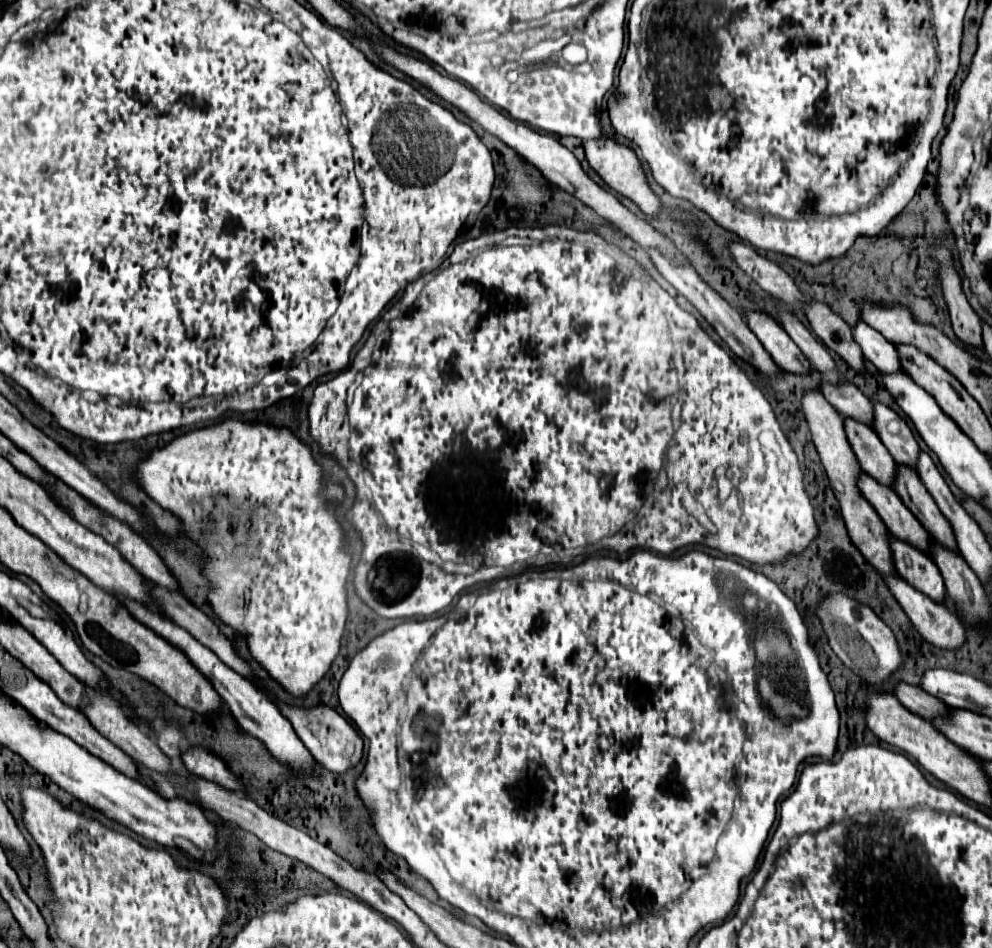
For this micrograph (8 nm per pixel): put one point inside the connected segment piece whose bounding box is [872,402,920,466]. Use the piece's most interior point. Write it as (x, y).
(891, 429)

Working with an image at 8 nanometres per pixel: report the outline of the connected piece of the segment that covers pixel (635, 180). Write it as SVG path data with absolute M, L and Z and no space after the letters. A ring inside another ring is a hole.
M604 138L604 142L584 142L584 150L586 150L586 158L588 158L590 166L600 174L600 178L610 188L614 188L618 194L630 198L644 214L660 216L660 202L658 202L656 194L650 190L650 186L646 182L646 176L640 168L640 162L638 162L636 154L630 148L618 144L610 138Z

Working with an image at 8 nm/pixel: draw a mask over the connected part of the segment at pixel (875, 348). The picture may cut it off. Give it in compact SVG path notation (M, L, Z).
M858 320L852 328L852 336L854 336L854 342L860 346L864 358L870 360L878 370L882 370L882 372L902 370L902 366L896 358L894 346L878 330L872 330L872 326Z

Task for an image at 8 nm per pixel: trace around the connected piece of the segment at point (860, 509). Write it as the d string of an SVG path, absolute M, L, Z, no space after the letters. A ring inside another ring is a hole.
M806 390L804 392L804 396L802 396L802 412L804 412L804 418L808 422L808 428L810 428L810 434L812 434L812 442L816 446L816 452L818 452L818 456L822 460L822 466L824 466L824 470L828 474L832 492L834 492L834 496L840 502L842 518L846 522L850 540L858 546L862 556L878 572L882 572L882 574L894 572L892 556L890 556L890 546L888 546L888 528L884 526L884 522L880 520L876 510L864 500L864 496L856 488L856 478L858 478L860 466L858 466L856 456L854 456L854 452L852 452L852 448L850 448L850 444L846 440L842 416L836 414L836 410L832 410L832 406L828 406L828 402L824 402L824 396L818 390Z

